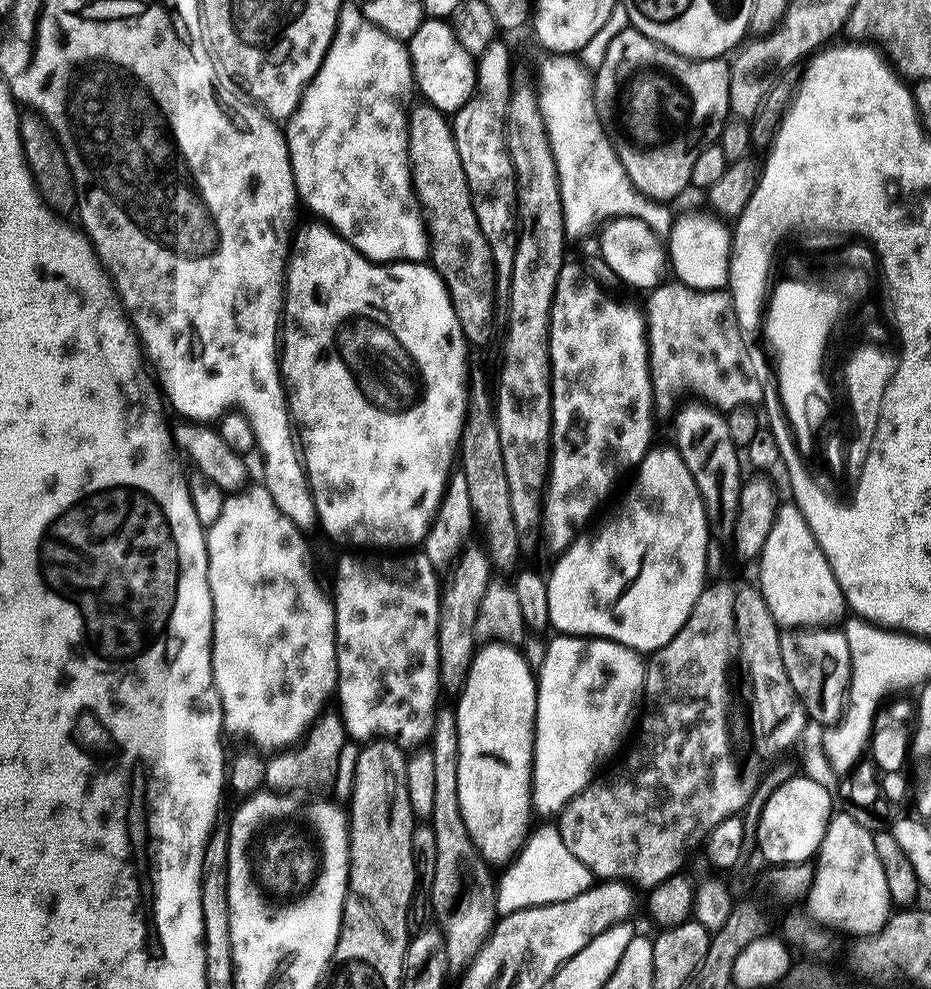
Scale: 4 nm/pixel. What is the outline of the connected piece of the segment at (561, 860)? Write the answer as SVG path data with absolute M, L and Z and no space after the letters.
M535 834L529 835L524 847L503 869L505 872L501 876L499 873L496 885L497 913L507 914L523 908L539 908L541 904L566 902L592 887L594 883L592 872L578 858L570 854L558 834L552 838L553 840L543 840Z

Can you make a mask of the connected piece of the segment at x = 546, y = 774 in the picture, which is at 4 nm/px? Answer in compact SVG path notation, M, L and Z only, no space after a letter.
M561 634L553 635L553 637L553 640L548 644L548 649L544 652L544 661L540 664L540 672L538 668L538 679L536 682L536 742L532 750L532 760L538 760L538 762L532 762L532 806L537 813L540 811L544 816L553 815L552 817L555 817L564 809L562 802L566 802L566 798L570 798L570 794L580 794L589 785L586 783L586 778L594 778L591 776L588 768L595 768L594 762L603 765L605 763L604 754L610 754L610 750L614 750L617 753L621 751L621 748L618 746L618 740L623 740L623 738L620 734L622 732L630 732L630 729L626 726L626 720L634 720L634 713L637 711L638 702L630 702L630 706L626 710L622 710L620 704L616 702L616 698L604 696L604 692L598 692L598 688L592 688L592 674L594 674L596 666L600 666L600 662L596 662L594 654L590 652L592 638Z

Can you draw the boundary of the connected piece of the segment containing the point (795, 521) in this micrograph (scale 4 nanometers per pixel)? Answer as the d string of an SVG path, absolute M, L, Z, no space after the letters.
M781 503L776 510L774 526L770 526L770 534L766 538L766 546L760 551L760 593L768 607L768 615L784 630L793 628L818 628L832 626L843 621L846 616L846 603L842 590L834 578L834 570L820 548L820 543L814 538L802 510L795 503Z

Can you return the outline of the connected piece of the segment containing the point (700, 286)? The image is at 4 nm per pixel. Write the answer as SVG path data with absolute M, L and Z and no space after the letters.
M677 215L672 221L671 232L666 236L666 256L670 261L671 271L672 268L676 271L675 279L700 292L714 292L727 285L728 262L732 250L729 229L727 232L720 225L723 223L719 219L708 216Z

